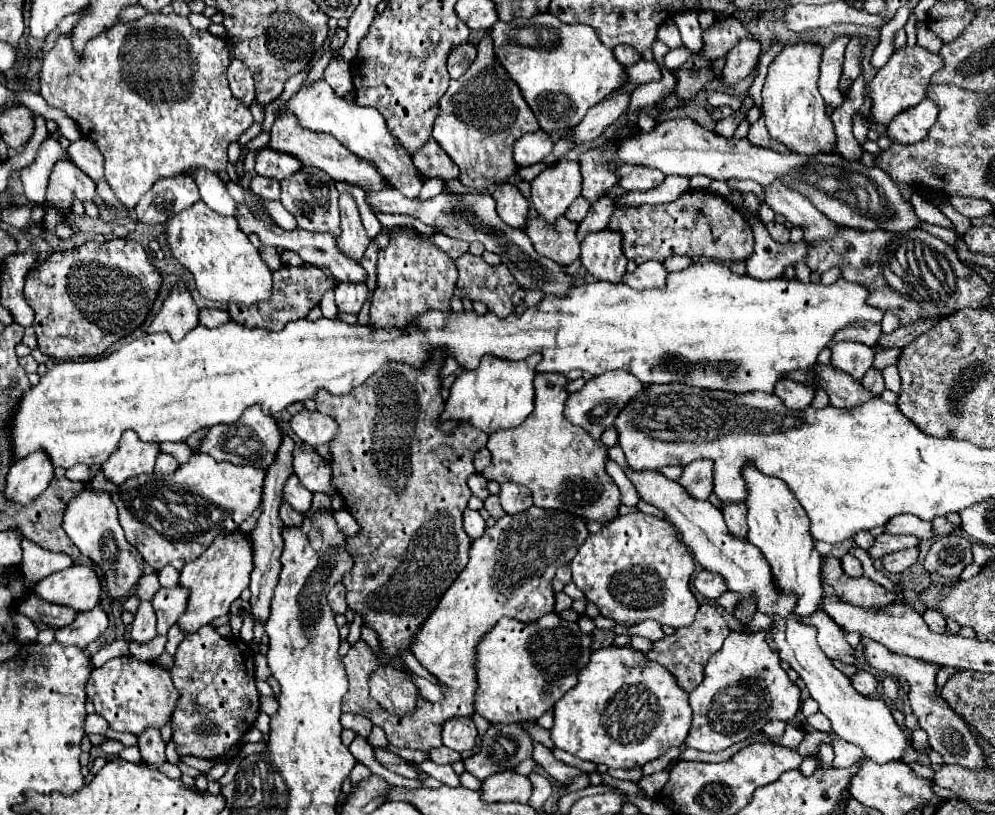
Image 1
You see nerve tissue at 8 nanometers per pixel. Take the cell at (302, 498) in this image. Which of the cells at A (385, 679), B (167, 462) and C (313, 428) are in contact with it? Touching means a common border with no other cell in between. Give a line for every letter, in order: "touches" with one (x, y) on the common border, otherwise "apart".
A: apart
B: apart
C: apart

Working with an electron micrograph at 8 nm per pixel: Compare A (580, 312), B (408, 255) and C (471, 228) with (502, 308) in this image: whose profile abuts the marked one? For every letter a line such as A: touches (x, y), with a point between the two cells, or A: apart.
A: touches (500, 315)
B: touches (457, 276)
C: touches (511, 274)

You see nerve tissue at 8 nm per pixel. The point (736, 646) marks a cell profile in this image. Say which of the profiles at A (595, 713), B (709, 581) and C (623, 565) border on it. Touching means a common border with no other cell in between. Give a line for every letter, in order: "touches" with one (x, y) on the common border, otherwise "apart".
A: touches (691, 708)
B: apart
C: apart

